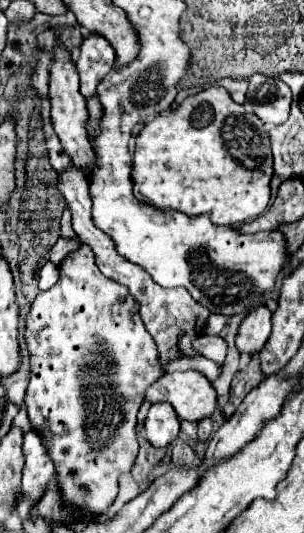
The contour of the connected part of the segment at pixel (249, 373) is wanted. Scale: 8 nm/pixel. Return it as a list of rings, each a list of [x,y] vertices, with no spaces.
[[[251,356],[251,362],[247,368],[239,370],[231,382],[231,394],[229,394],[229,402],[223,406],[223,414],[225,418],[233,416],[233,412],[237,410],[237,406],[243,402],[243,398],[247,396],[247,392],[251,392],[255,386],[259,386],[259,382],[263,380],[263,372],[259,368],[259,358]]]

